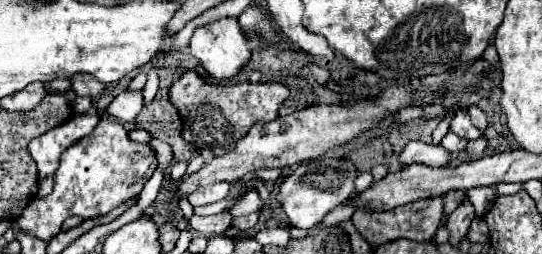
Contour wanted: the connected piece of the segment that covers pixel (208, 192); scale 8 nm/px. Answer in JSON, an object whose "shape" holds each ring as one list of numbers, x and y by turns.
{"shape":[[220,181,220,183,214,183,214,185,208,185,208,187,200,187,196,189,188,201,192,203,192,207,204,207,204,205,212,205,224,197,228,197,228,191,230,191,230,183,226,181]]}

